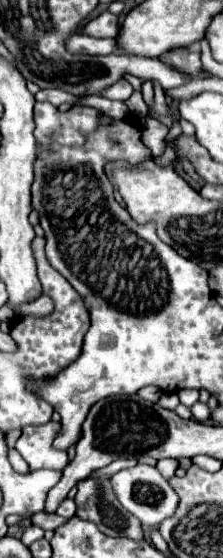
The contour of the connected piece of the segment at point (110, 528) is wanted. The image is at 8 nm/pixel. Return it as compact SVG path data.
M90 476L78 482L76 494L76 516L94 522L100 532L108 536L126 536L132 540L142 540L144 530L136 516L128 514L120 506L116 494L112 494L110 476Z

